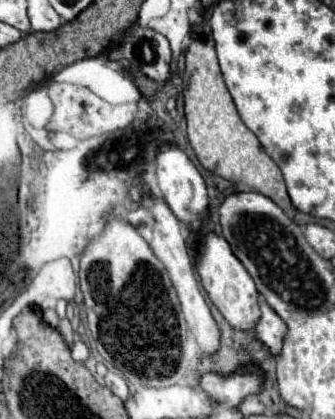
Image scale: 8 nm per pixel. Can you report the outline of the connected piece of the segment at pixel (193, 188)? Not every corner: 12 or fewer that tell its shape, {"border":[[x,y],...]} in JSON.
{"border":[[173,143],[157,149],[157,181],[175,217],[199,229],[209,211],[201,173]]}

